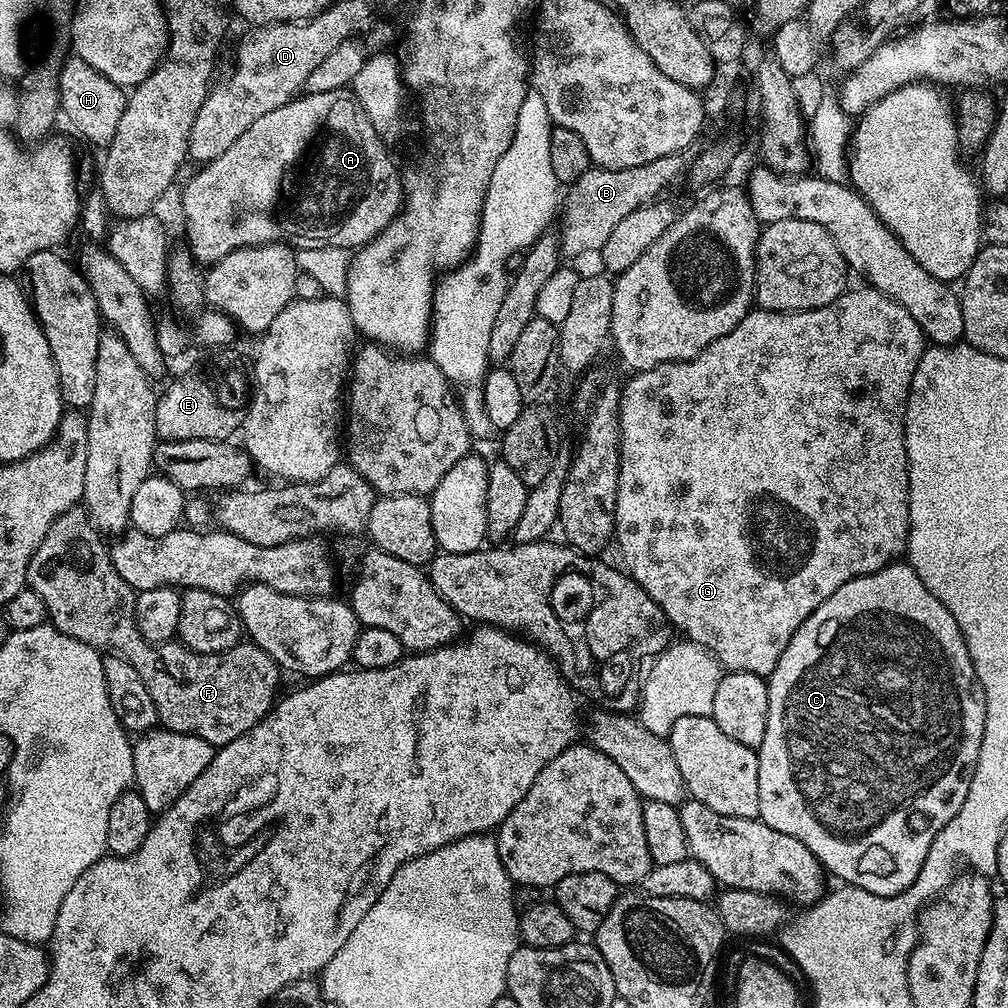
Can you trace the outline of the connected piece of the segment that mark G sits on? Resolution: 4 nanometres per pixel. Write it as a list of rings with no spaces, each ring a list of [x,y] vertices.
[[[863,287],[856,288],[853,292],[852,289],[845,290],[834,302],[805,312],[749,311],[748,315],[742,318],[742,322],[738,322],[738,326],[730,330],[730,334],[706,346],[706,350],[702,350],[702,354],[698,354],[694,359],[673,364],[659,364],[656,368],[637,372],[631,377],[633,380],[628,385],[626,383],[623,385],[620,394],[620,473],[616,499],[615,547],[620,547],[620,556],[625,564],[623,567],[628,575],[638,582],[638,586],[642,586],[642,590],[646,590],[646,594],[650,594],[650,598],[654,598],[654,602],[658,602],[658,606],[666,614],[669,625],[677,633],[683,634],[687,639],[705,648],[711,656],[716,658],[721,669],[729,672],[749,672],[765,678],[771,676],[774,666],[778,666],[778,658],[782,658],[782,650],[786,650],[798,626],[802,626],[802,622],[806,622],[806,618],[810,618],[810,614],[814,614],[814,610],[818,610],[818,606],[822,606],[822,602],[826,602],[826,598],[830,598],[830,594],[834,594],[838,586],[859,576],[882,570],[897,558],[903,557],[908,547],[908,451],[904,437],[904,415],[914,370],[926,347],[926,337],[918,326],[918,322],[910,318],[910,310],[898,306],[898,302],[894,302],[877,288]]]

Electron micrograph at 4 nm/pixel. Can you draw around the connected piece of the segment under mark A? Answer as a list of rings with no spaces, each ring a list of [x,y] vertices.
[[[347,91],[327,92],[326,94],[297,95],[296,99],[283,104],[278,110],[270,110],[270,114],[262,114],[230,150],[226,150],[218,158],[207,161],[201,172],[196,172],[188,180],[184,193],[180,196],[180,212],[184,215],[184,232],[186,243],[192,250],[192,257],[201,266],[217,264],[222,258],[239,248],[259,248],[262,244],[278,244],[287,242],[289,245],[301,248],[343,248],[359,250],[369,244],[391,220],[400,215],[401,207],[406,199],[401,173],[396,172],[396,164],[388,157],[385,141],[374,130],[374,126],[360,109],[355,96]]]

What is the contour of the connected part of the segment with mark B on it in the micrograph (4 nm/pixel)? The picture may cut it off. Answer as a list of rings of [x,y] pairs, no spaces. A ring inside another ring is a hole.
[[[676,152],[666,158],[658,158],[654,162],[646,162],[637,168],[610,170],[609,168],[588,169],[582,178],[578,178],[567,189],[562,200],[562,216],[568,219],[568,225],[562,231],[562,252],[565,257],[584,256],[587,252],[599,253],[600,247],[610,238],[614,226],[626,218],[626,214],[634,214],[634,210],[653,203],[661,195],[667,184],[683,177],[688,170],[684,160],[676,160]]]

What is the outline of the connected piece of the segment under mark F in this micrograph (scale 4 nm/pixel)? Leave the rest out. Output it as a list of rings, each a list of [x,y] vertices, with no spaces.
[[[77,506],[59,516],[54,522],[54,526],[50,526],[46,538],[42,538],[38,550],[34,550],[34,554],[30,558],[30,566],[28,567],[27,587],[32,588],[34,594],[38,594],[38,598],[42,598],[42,602],[46,602],[46,610],[48,611],[48,620],[50,623],[62,634],[66,634],[78,642],[86,642],[91,648],[95,648],[101,653],[120,656],[122,659],[128,660],[130,666],[134,666],[138,674],[141,675],[142,682],[149,688],[150,696],[157,707],[159,723],[163,727],[169,728],[171,732],[181,732],[182,734],[197,736],[206,742],[210,742],[213,746],[219,746],[234,742],[234,738],[238,738],[250,731],[272,709],[273,704],[278,699],[276,687],[280,684],[280,676],[282,677],[280,665],[274,662],[274,658],[270,658],[270,654],[266,654],[266,650],[262,650],[258,645],[251,642],[241,642],[228,652],[190,652],[179,642],[149,642],[136,625],[136,592],[130,585],[124,583],[124,579],[118,574],[118,570],[114,570],[114,562],[112,561],[109,545],[107,543],[103,544],[100,540],[103,540],[101,533],[93,528],[87,511],[83,507]]]

